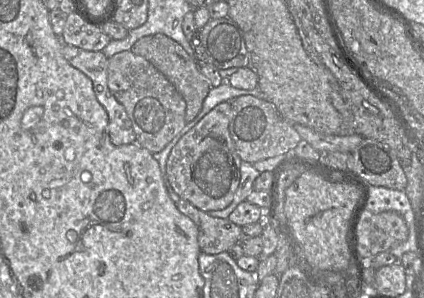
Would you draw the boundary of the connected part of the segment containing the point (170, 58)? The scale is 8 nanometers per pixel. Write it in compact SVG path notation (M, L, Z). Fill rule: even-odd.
M161 33L139 38L130 51L144 57L174 85L186 102L186 123L192 122L200 113L203 102L212 88L207 78L201 74L198 64L178 42Z

